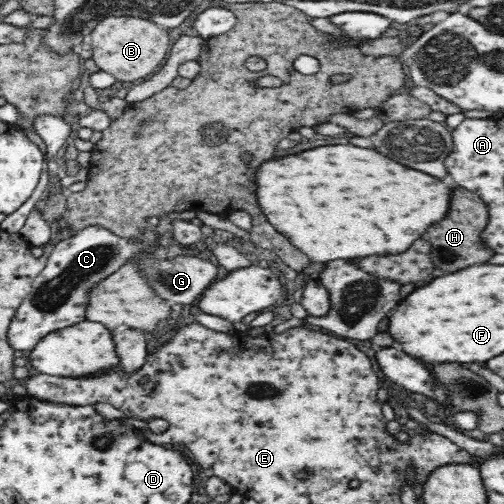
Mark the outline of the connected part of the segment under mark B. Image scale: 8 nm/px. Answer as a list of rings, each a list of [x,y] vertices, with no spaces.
[[[109,16],[103,18],[91,32],[92,60],[94,60],[99,70],[112,74],[118,80],[125,81],[129,85],[140,82],[151,72],[156,72],[160,62],[164,62],[166,52],[170,50],[170,32],[163,29],[151,20],[135,16]]]

